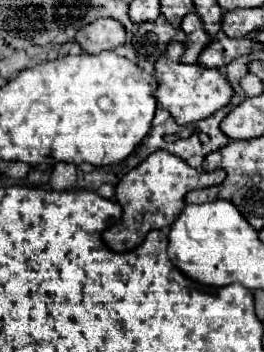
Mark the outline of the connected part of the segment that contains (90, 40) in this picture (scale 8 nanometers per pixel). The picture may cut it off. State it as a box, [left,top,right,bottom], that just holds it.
[75,18,125,54]

